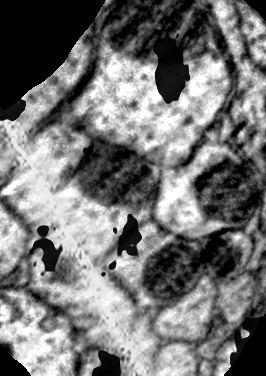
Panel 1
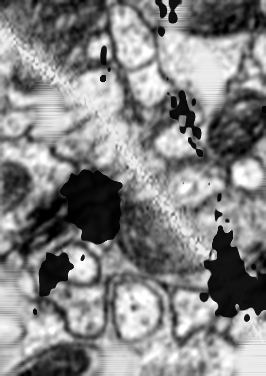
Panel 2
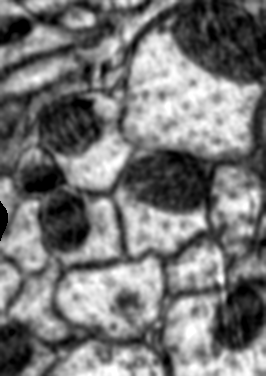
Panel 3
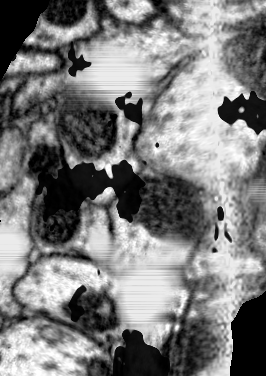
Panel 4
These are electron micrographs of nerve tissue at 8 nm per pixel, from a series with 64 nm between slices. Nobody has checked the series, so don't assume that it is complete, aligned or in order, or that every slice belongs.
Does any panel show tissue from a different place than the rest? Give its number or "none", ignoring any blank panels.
2

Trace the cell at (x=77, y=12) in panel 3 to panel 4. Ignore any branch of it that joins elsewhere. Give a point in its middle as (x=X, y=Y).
(x=125, y=3)

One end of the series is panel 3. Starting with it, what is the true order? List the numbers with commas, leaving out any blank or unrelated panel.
3, 1, 4

